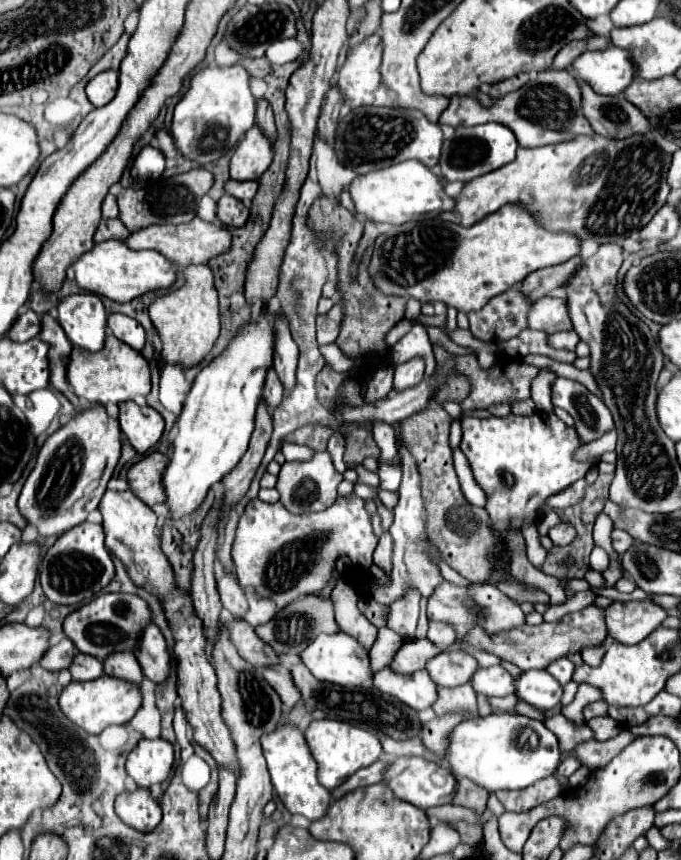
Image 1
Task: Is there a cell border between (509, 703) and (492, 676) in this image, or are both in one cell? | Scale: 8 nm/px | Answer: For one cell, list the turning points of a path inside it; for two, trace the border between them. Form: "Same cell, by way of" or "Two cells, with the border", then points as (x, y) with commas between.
Two cells, with the border (484, 698), (486, 696), (491, 696), (494, 698), (516, 696)

